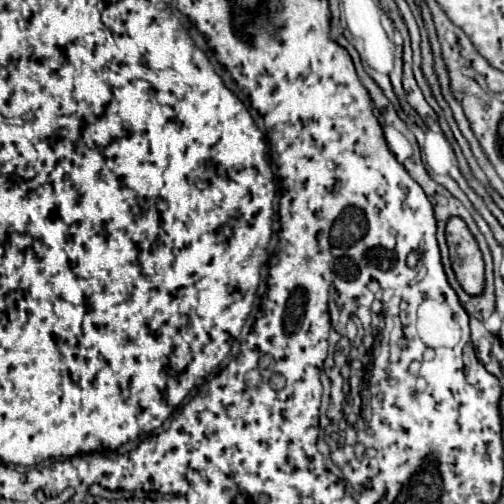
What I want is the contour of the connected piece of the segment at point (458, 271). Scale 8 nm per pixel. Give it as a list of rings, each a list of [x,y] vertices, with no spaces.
[[[451,216],[445,226],[445,240],[449,246],[449,258],[451,268],[461,284],[461,288],[467,294],[481,294],[485,286],[485,274],[483,274],[483,258],[479,252],[479,246],[475,238],[471,236],[467,224]]]

